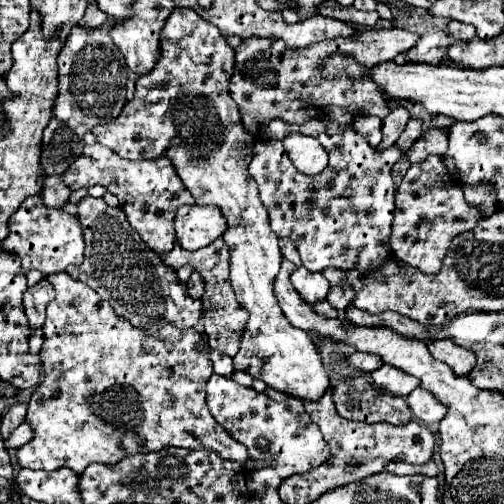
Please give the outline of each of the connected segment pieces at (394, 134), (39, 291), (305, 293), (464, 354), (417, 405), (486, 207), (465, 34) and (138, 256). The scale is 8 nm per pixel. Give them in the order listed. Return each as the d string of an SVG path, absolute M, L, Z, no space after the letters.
M404 106L394 108L394 110L390 112L390 116L388 116L388 118L384 120L384 124L382 124L384 138L382 138L382 144L376 146L376 150L386 150L386 148L394 146L396 140L398 140L398 136L404 132L408 118L410 118L410 114L408 114L408 110L406 110Z
M48 280L38 282L36 286L26 290L24 296L24 312L28 316L30 328L42 328L44 318L46 318L46 306L54 298L54 288L50 288Z
M304 266L292 272L292 284L298 290L298 294L308 302L308 304L316 304L326 300L328 290L330 290L330 282L322 276L322 272L310 272Z
M434 340L434 344L428 344L427 347L436 360L448 364L458 376L468 374L476 366L476 354L454 344L452 340Z
M416 388L408 396L408 406L410 406L414 418L420 424L426 424L426 426L440 422L446 416L446 410L448 410L436 396L430 396L430 392L424 390L424 388Z
M462 188L466 202L476 208L484 218L492 216L496 212L496 202L494 202L494 192L490 188Z
M450 20L450 24L448 24L448 34L450 34L454 40L466 42L466 40L474 38L476 30L474 30L474 26L470 26L470 24L462 24L462 22Z
M86 196L78 204L78 212L80 212L80 224L82 224L82 232L84 232L86 252L84 252L84 262L80 266L66 268L66 272L74 280L88 284L102 300L108 300L112 304L112 308L118 316L130 320L130 324L136 328L152 330L152 328L162 328L166 324L172 324L176 328L194 328L198 324L198 320L202 318L202 312L204 312L202 302L194 300L188 294L186 284L178 282L176 272L172 268L166 268L166 264L162 264L162 258L156 252L150 252L150 248L142 242L142 238L128 224L126 214L122 212L120 206L110 208L102 198Z

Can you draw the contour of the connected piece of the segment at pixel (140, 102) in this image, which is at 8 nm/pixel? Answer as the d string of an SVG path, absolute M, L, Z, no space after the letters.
M176 8L162 30L162 54L158 64L150 74L138 78L134 98L124 106L122 114L108 124L96 126L92 134L96 136L96 142L126 160L168 156L176 174L196 198L196 204L214 204L224 212L230 224L230 232L226 232L224 242L230 248L231 286L234 290L252 290L238 292L238 302L250 312L250 318L242 336L240 352L234 356L234 368L266 382L270 388L280 390L288 396L314 402L320 400L328 390L330 374L322 366L322 356L318 354L312 336L306 330L294 328L290 322L286 322L286 316L282 316L278 300L272 292L274 278L280 270L282 254L278 248L278 236L274 236L270 228L266 208L260 200L254 178L248 174L248 164L254 150L254 136L250 136L250 132L242 128L238 108L228 92L228 80L232 70L234 50L228 46L220 30L190 8Z

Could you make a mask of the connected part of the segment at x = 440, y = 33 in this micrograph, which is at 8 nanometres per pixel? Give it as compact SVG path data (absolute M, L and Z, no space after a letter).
M432 28L426 30L420 40L406 52L406 62L426 62L426 64L440 64L446 58L450 46L450 36L444 30Z

